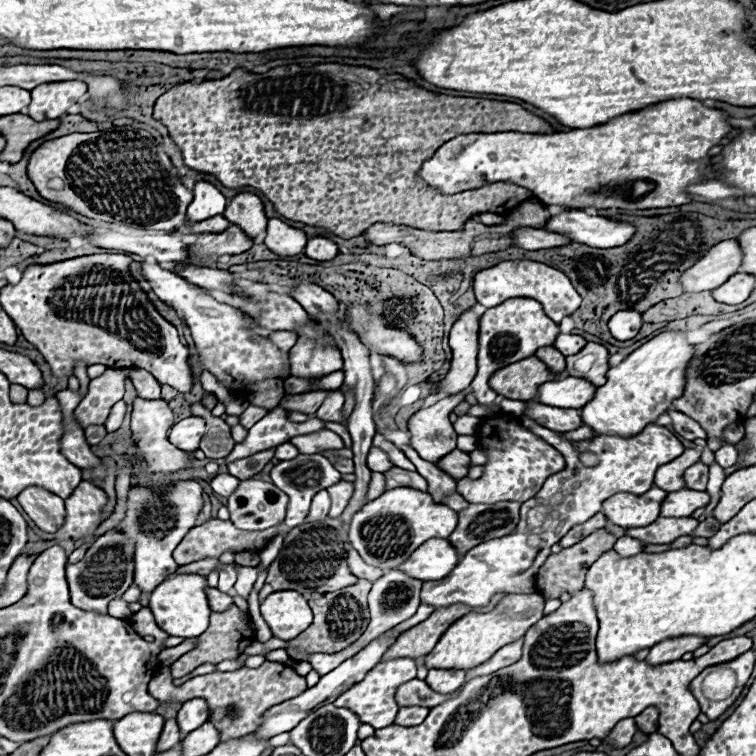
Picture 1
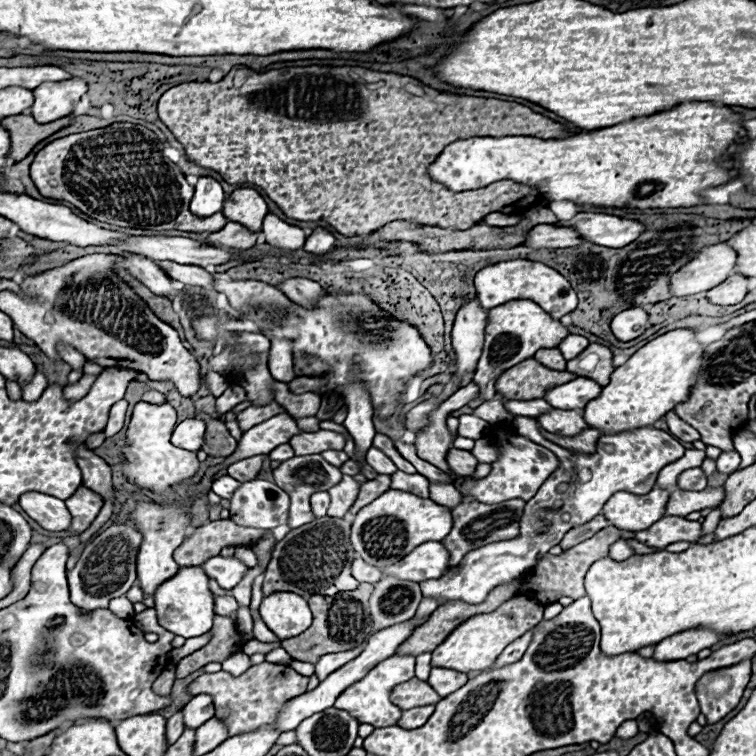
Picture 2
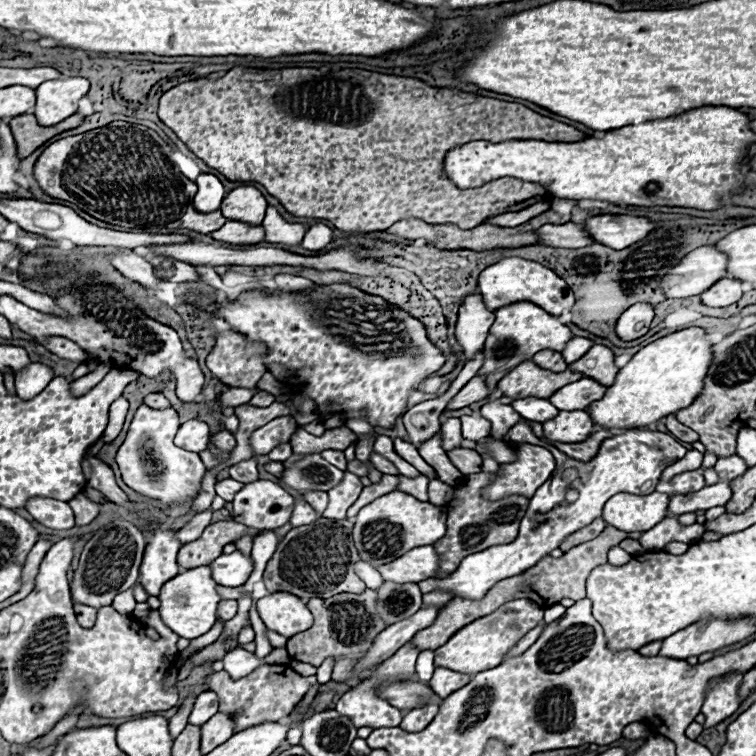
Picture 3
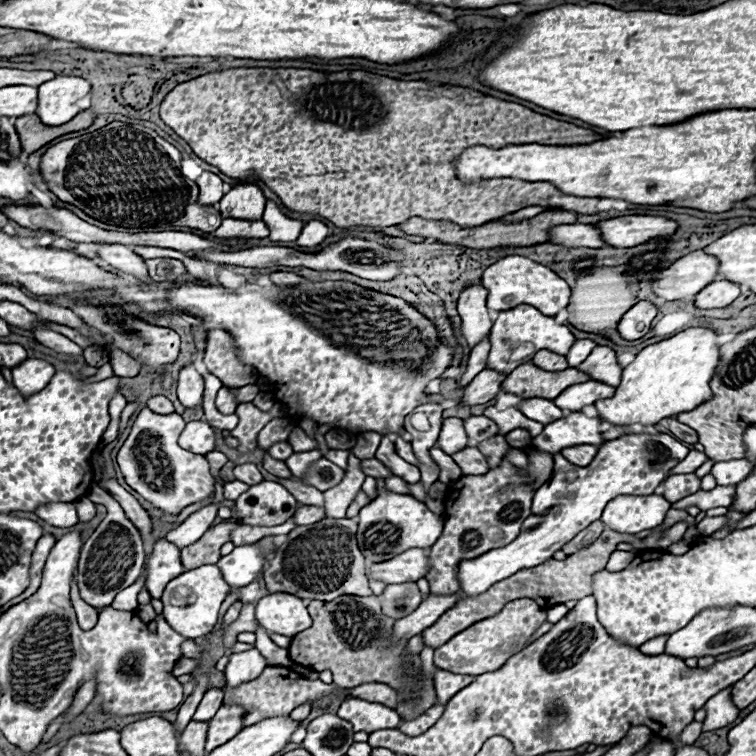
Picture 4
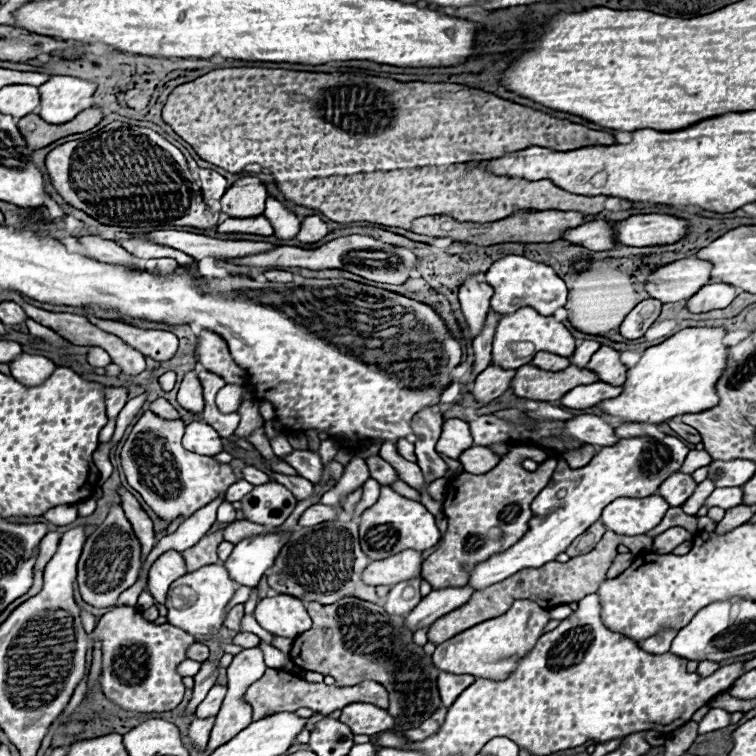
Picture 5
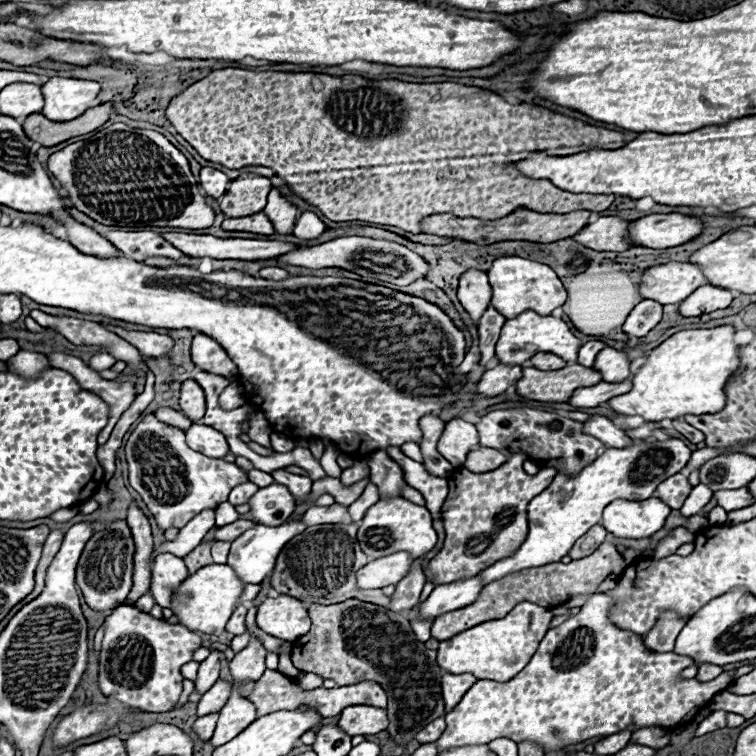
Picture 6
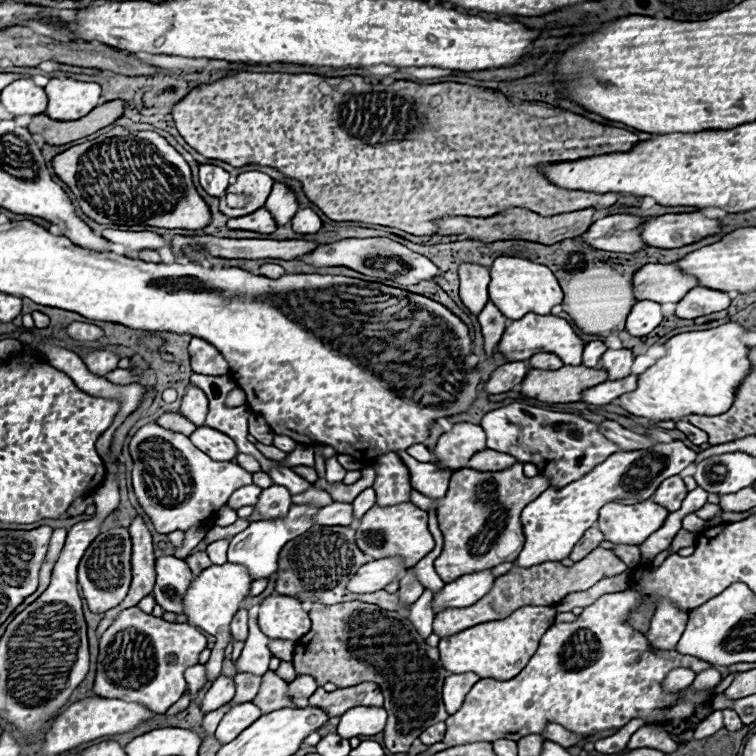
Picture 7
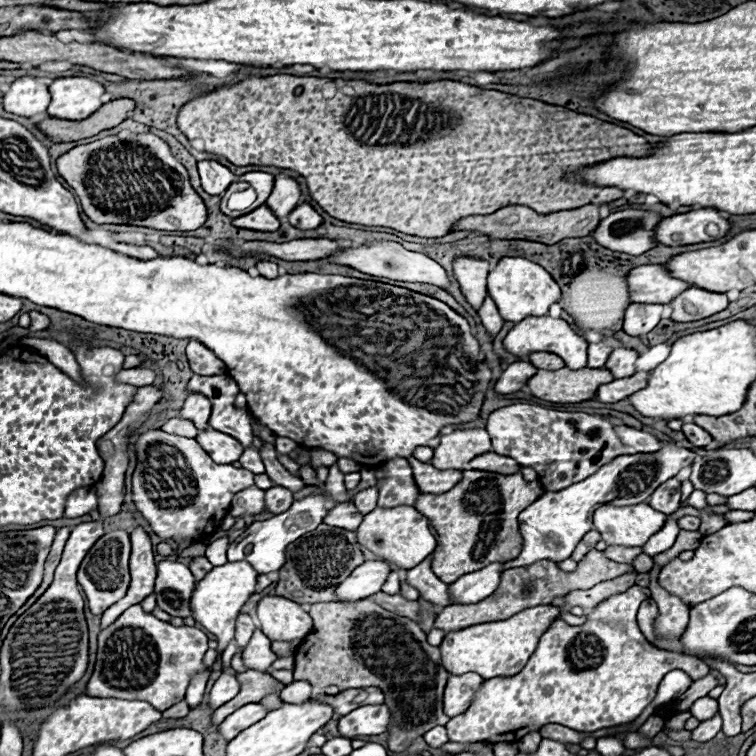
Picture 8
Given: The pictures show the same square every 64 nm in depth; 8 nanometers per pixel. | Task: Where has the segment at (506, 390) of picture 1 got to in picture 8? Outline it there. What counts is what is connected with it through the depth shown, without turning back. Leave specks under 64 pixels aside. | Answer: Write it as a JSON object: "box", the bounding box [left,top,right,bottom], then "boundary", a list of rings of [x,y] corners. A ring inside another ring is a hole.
{"box":[526,368,614,402],"boundary":[[[604,368],[538,370],[526,382],[526,388],[532,396],[548,402],[584,402],[592,398],[592,392],[600,384],[608,384],[608,380],[614,378]]]}

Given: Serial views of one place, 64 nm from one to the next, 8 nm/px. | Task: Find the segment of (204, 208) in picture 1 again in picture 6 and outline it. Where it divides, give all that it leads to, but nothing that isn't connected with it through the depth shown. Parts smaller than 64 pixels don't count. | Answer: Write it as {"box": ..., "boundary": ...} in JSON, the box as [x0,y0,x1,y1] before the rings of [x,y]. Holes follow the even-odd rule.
{"box":[200,168,230,198],"boundary":[[[214,168],[200,170],[200,184],[206,190],[206,194],[212,198],[224,196],[224,192],[228,190],[228,182],[230,182],[230,178],[226,174],[222,174],[220,170],[214,170]]]}

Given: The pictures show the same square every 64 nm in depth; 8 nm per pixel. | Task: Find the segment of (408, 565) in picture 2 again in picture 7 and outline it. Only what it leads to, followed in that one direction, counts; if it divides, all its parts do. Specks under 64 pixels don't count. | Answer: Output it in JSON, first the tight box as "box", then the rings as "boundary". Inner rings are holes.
{"box":[348,556,406,594],"boundary":[[[400,556],[378,558],[378,560],[364,564],[362,568],[358,568],[358,572],[354,574],[354,578],[348,584],[348,590],[356,592],[356,594],[378,592],[384,586],[388,586],[392,580],[396,580],[402,572],[406,572],[406,566]]]}

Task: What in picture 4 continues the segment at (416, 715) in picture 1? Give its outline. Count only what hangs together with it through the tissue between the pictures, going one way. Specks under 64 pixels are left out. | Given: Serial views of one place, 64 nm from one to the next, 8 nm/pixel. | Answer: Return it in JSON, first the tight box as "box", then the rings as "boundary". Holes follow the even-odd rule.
{"box":[400,704,444,736],"boundary":[[[434,704],[432,708],[428,708],[424,714],[412,718],[412,720],[404,720],[400,724],[400,730],[408,736],[418,736],[420,732],[426,732],[428,728],[432,728],[432,724],[440,718],[440,714],[444,712],[444,706],[442,704]]]}

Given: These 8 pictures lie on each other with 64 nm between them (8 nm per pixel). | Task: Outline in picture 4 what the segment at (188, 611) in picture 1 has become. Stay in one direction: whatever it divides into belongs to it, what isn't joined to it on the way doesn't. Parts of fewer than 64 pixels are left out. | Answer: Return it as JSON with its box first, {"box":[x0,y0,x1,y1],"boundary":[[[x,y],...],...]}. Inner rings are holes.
{"box":[160,564,232,634],"boundary":[[[214,564],[188,570],[168,582],[168,586],[160,598],[164,602],[162,616],[178,634],[182,634],[182,622],[218,622],[218,608],[224,602],[230,588],[232,586],[228,586],[228,584],[224,584],[224,580],[220,580],[220,570],[216,570]]]}

